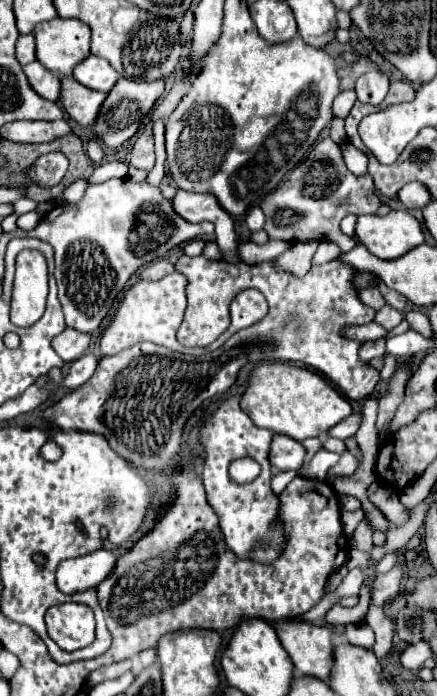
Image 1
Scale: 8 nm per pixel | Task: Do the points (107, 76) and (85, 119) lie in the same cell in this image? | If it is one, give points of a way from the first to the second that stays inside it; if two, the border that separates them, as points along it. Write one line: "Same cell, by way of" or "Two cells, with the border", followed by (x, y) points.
Two cells, with the border (72, 76), (79, 83), (81, 83), (81, 85), (89, 87), (89, 89), (94, 89), (95, 91), (100, 91), (101, 93), (106, 94)

